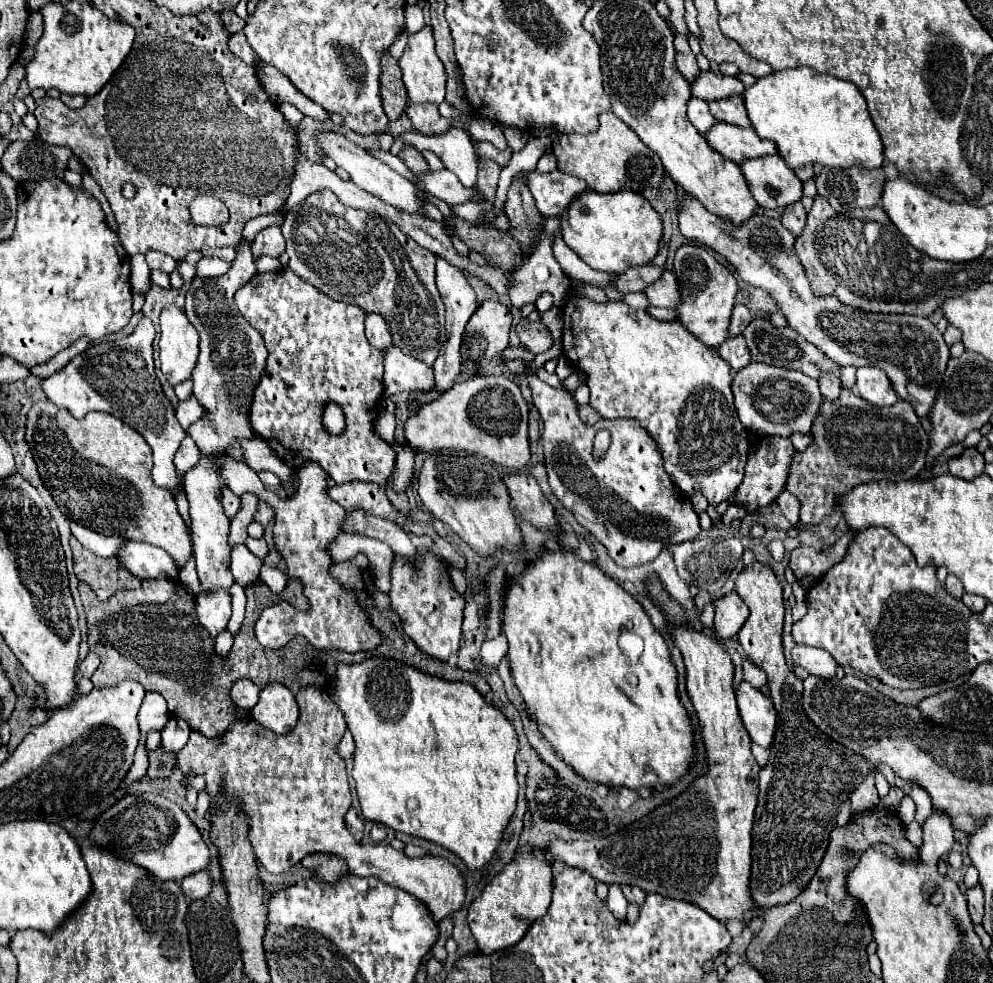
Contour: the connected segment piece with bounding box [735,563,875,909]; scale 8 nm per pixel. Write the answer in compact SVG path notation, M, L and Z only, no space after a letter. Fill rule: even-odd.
M761 563L745 567L735 581L735 591L751 611L745 627L739 631L739 643L747 657L767 673L771 701L779 713L777 731L769 747L769 763L759 771L759 803L751 853L751 895L759 907L771 909L791 903L809 885L829 845L829 833L835 827L839 807L875 767L821 733L801 709L803 679L787 667L783 655L783 591L773 569Z

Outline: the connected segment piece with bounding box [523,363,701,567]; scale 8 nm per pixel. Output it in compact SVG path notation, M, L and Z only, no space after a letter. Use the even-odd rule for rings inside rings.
M529 363L523 367L523 375L543 419L541 439L553 495L575 515L579 525L607 547L617 565L645 565L653 561L661 549L699 537L699 517L689 497L671 483L655 439L637 419L601 419L595 425L585 425L577 415L577 403L571 393L543 383L529 371ZM601 429L611 431L611 445L601 459L595 459L591 453L593 439Z

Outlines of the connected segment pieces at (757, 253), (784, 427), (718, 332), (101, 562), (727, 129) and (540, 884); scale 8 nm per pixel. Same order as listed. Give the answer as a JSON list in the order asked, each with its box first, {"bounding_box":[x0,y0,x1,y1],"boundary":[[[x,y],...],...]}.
[{"bounding_box":[679,195,949,419],"boundary":[[[683,195],[679,201],[679,229],[683,237],[701,241],[725,257],[745,283],[769,291],[779,303],[789,327],[817,349],[825,351],[829,359],[837,365],[883,369],[899,397],[909,401],[921,419],[929,419],[949,361],[949,347],[929,319],[893,313],[865,313],[839,303],[835,297],[815,297],[799,259],[793,255],[795,237],[789,235],[779,219],[769,219],[763,213],[753,215],[741,227],[733,227],[725,219],[709,213],[699,199]]]},{"bounding_box":[731,363,821,437],"boundary":[[[749,363],[745,369],[735,373],[731,387],[733,387],[733,395],[735,395],[737,415],[749,433],[781,435],[781,437],[789,437],[791,433],[809,435],[811,421],[821,403],[817,379],[811,379],[811,377],[807,377],[799,371],[791,371],[791,369]]]},{"bounding_box":[675,245,737,347],"boundary":[[[683,245],[677,249],[675,253],[675,275],[681,287],[681,295],[683,295],[683,305],[677,309],[679,313],[679,321],[707,347],[717,347],[721,345],[721,341],[725,341],[729,337],[729,317],[731,317],[731,309],[735,305],[735,293],[737,293],[737,281],[733,277],[733,273],[729,271],[727,265],[719,263],[713,253],[709,253],[705,247],[699,245]]]},{"bounding_box":[71,537,141,599],"boundary":[[[71,537],[73,565],[79,581],[87,583],[99,599],[109,599],[117,591],[129,591],[141,587],[141,579],[129,575],[125,567],[117,567],[117,559],[101,559],[95,553],[87,551],[75,537]]]},{"bounding_box":[705,121,777,163],"boundary":[[[717,121],[707,133],[705,141],[713,151],[723,155],[733,163],[743,163],[745,159],[753,159],[759,155],[777,155],[777,149],[771,141],[759,139],[753,127],[743,129],[737,125]]]},{"bounding_box":[467,845,553,953],"boundary":[[[533,845],[519,847],[519,851],[513,855],[513,861],[507,863],[503,871],[495,875],[483,893],[471,903],[467,921],[483,953],[493,953],[515,945],[525,935],[529,925],[549,911],[553,897],[553,871],[549,859],[537,859],[537,849],[539,847]]]}]

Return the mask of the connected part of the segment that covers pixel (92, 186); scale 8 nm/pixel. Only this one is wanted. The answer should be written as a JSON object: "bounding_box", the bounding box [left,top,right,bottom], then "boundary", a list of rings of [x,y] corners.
{"bounding_box":[82,173,119,233],"boundary":[[[88,173],[82,174],[82,187],[83,189],[87,189],[99,203],[101,203],[101,206],[103,208],[103,211],[105,212],[105,215],[107,216],[107,223],[109,223],[109,227],[117,233],[119,231],[119,225],[117,225],[117,221],[115,221],[115,215],[113,215],[113,211],[111,211],[111,207],[105,198],[105,195],[103,195],[103,191],[99,189],[99,185],[95,183],[95,179],[93,177],[89,177]]]}

